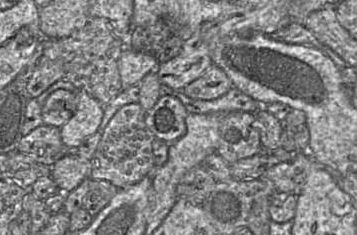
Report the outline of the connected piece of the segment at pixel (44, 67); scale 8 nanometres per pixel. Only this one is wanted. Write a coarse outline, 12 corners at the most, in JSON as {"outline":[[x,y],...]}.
{"outline":[[89,17],[50,38],[27,83],[30,99],[70,81],[106,106],[122,91],[124,45]]}

